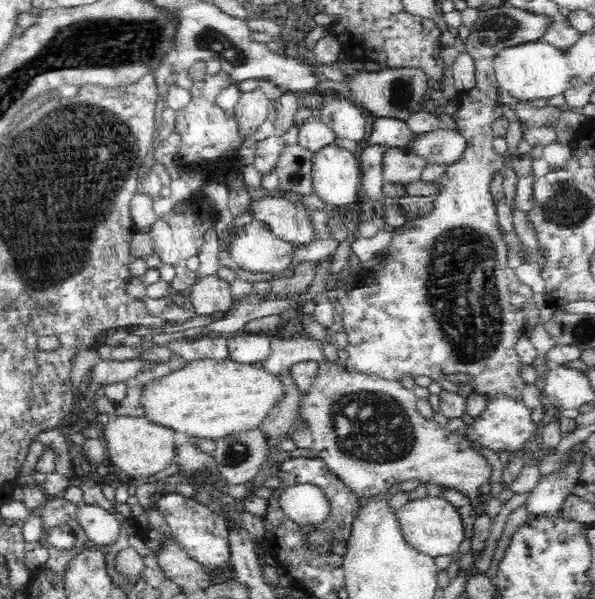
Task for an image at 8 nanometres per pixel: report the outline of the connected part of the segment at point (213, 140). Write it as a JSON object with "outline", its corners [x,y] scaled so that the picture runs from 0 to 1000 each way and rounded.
{"outline":[[[370,117],[360,125],[348,124],[336,135],[326,135],[318,149],[318,172],[294,185],[291,219],[303,225],[304,235],[292,270],[299,282],[324,292],[365,295],[375,307],[383,304],[383,295],[392,285],[400,285],[403,259],[397,252],[420,225],[412,222],[412,215],[393,194],[373,185],[360,170],[366,154],[390,139],[388,125],[382,119]]]}

